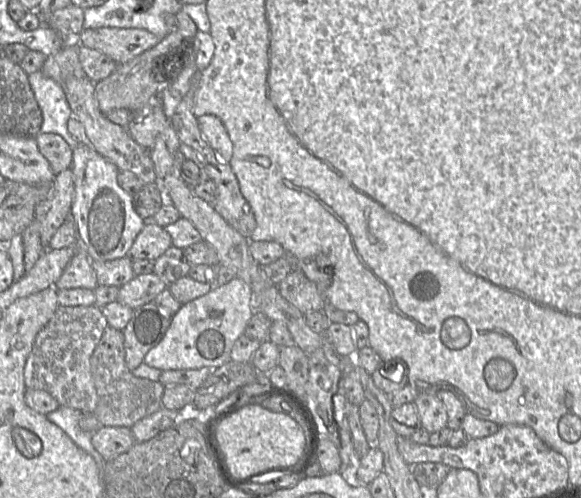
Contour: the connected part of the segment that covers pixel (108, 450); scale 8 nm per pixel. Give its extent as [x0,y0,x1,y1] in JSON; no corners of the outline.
[91,426,136,462]

